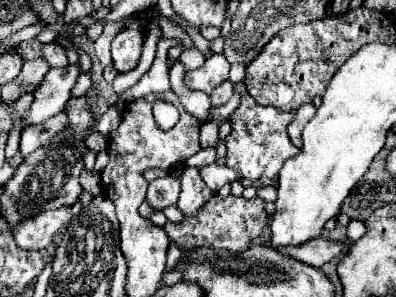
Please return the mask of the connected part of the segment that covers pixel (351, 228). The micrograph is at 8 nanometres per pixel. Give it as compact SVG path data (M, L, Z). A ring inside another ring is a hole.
M351 220L347 226L347 238L355 242L357 238L361 238L361 234L365 234L365 224L361 220Z

